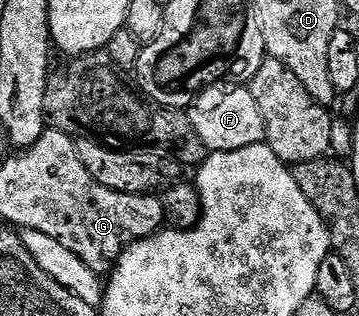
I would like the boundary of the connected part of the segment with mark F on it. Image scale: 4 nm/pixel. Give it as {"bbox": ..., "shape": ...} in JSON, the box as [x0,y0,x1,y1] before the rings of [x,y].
{"bbox":[187,80,265,152],"shape":[[[226,80],[209,86],[193,99],[193,105],[188,107],[187,113],[195,132],[199,132],[200,140],[210,152],[238,150],[265,142],[263,112],[259,112],[259,104],[255,104],[255,96],[251,96],[248,85]]]}

